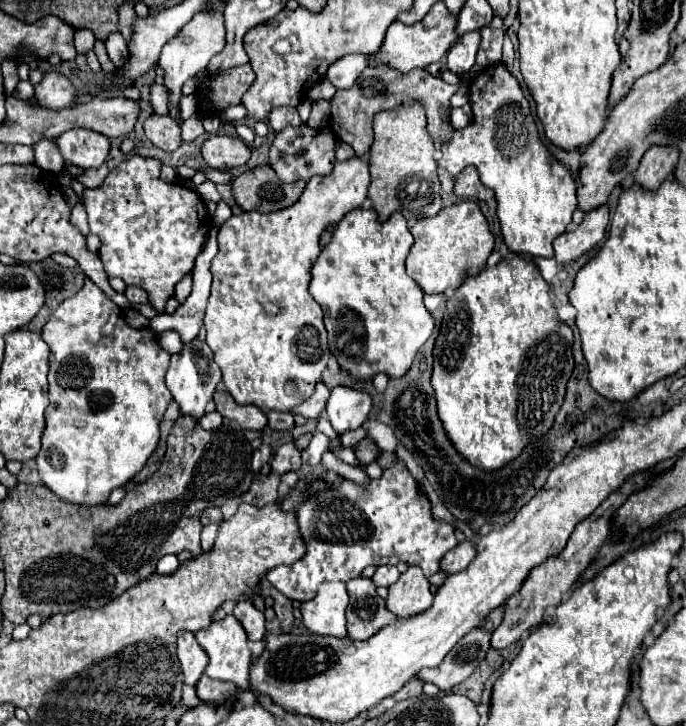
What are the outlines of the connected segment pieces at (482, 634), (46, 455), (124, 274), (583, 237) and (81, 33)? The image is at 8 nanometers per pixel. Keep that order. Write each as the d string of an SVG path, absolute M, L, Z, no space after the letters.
M482 628L472 630L470 634L466 634L466 638L462 638L462 642L458 642L458 646L454 646L454 650L450 650L450 654L446 654L442 666L422 670L422 674L418 674L418 680L432 682L440 690L448 692L476 670L476 666L484 660L488 648L490 632Z
M86 280L84 288L64 300L42 328L42 340L50 348L48 372L48 408L42 450L36 456L44 484L62 500L74 504L104 504L114 488L124 486L138 474L152 456L160 438L160 420L170 404L164 374L170 366L170 354L158 344L154 330L136 330L126 324L124 314L102 290Z
M132 156L122 166L106 176L106 180L92 190L84 192L84 208L88 212L90 232L98 234L102 240L100 258L106 274L122 278L126 284L142 286L148 292L150 304L164 312L164 306L170 296L174 296L174 286L192 272L194 260L200 254L206 236L210 232L210 218L206 212L206 204L200 194L184 184L168 184L160 178L160 162L154 158Z
M602 204L592 212L588 212L582 224L578 224L574 232L562 234L554 242L554 252L556 252L554 258L558 260L558 264L568 264L578 256L582 256L584 252L588 252L590 248L594 248L604 238L608 226L608 214L610 214L608 204Z
M76 30L76 34L74 34L74 44L76 44L76 52L78 52L78 54L90 52L92 46L94 46L94 42L96 42L96 38L94 38L94 34L92 34L90 30Z

